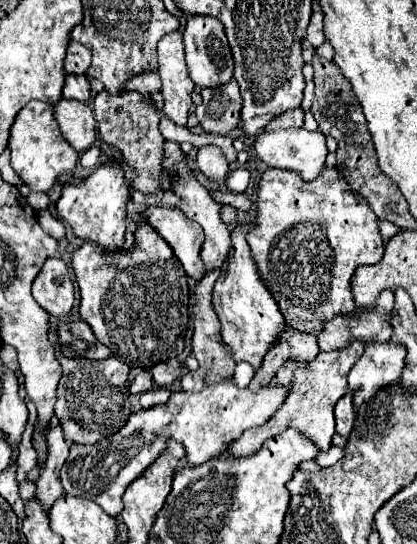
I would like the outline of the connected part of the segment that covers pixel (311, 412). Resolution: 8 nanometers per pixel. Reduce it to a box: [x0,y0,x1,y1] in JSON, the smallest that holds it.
[221,341,363,457]

